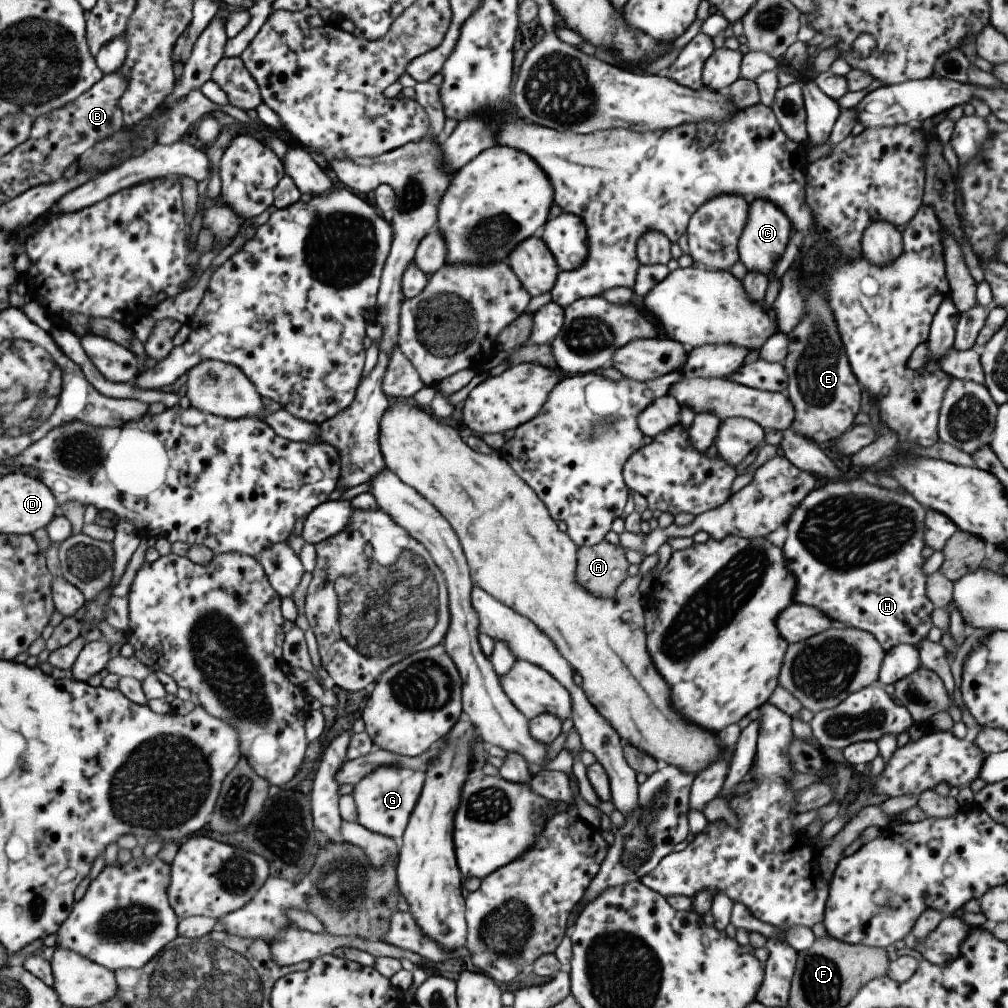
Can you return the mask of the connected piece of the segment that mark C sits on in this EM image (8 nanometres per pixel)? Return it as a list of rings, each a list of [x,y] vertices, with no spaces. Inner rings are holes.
[[[768,200],[750,201],[748,210],[748,222],[742,230],[742,236],[738,240],[739,260],[744,264],[748,272],[760,272],[769,276],[778,266],[780,258],[785,252],[790,239],[792,224],[780,208],[770,204]]]

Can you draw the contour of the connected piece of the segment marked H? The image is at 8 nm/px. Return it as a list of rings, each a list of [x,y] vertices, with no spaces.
[[[842,479],[838,482],[828,482],[820,488],[812,490],[802,503],[794,508],[789,517],[786,530],[788,538],[784,542],[784,552],[786,558],[786,568],[790,574],[794,574],[796,585],[794,588],[794,603],[818,608],[824,616],[828,616],[832,621],[839,621],[845,624],[846,628],[856,628],[860,631],[868,632],[874,636],[884,652],[892,650],[898,644],[910,644],[917,646],[922,640],[927,639],[927,635],[933,627],[932,612],[935,609],[933,603],[926,593],[926,582],[928,575],[922,572],[922,566],[926,560],[922,556],[922,550],[926,546],[925,535],[927,534],[926,519],[928,512],[910,494],[901,490],[882,490],[882,487],[870,486],[868,482],[862,480]]]

